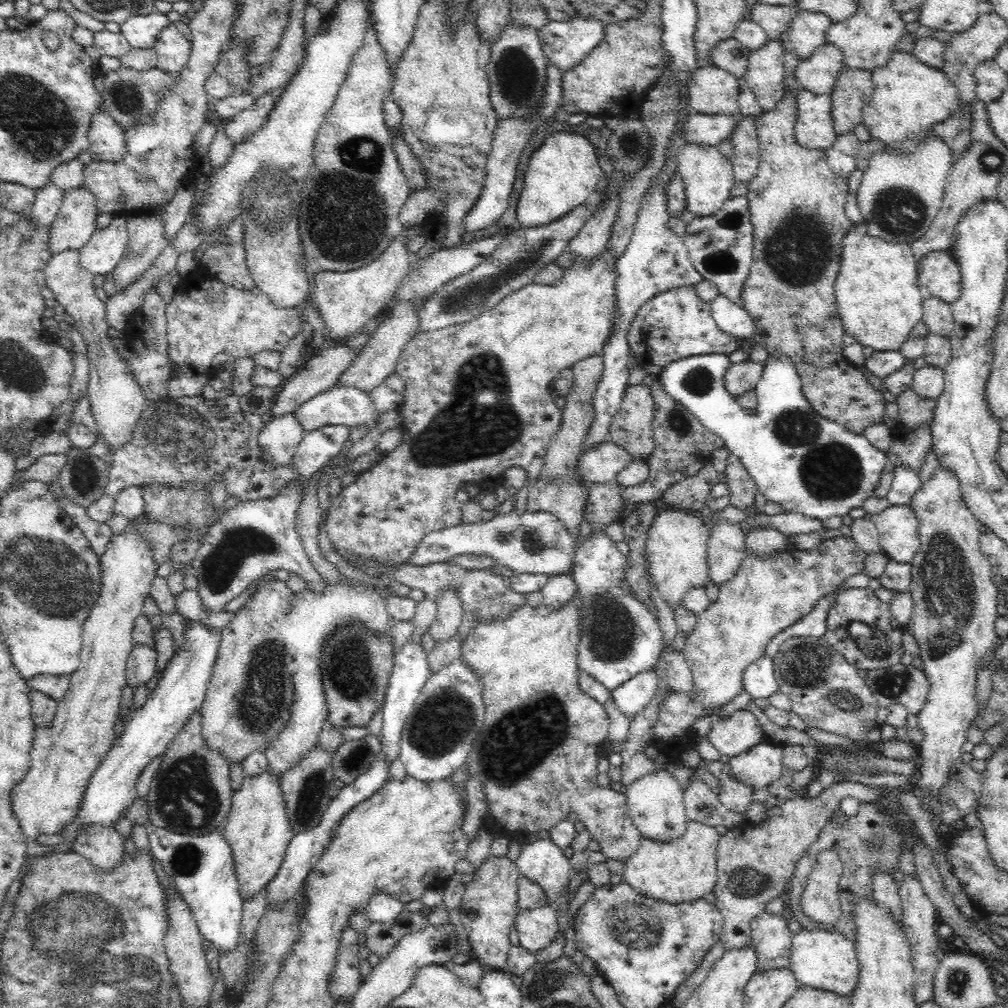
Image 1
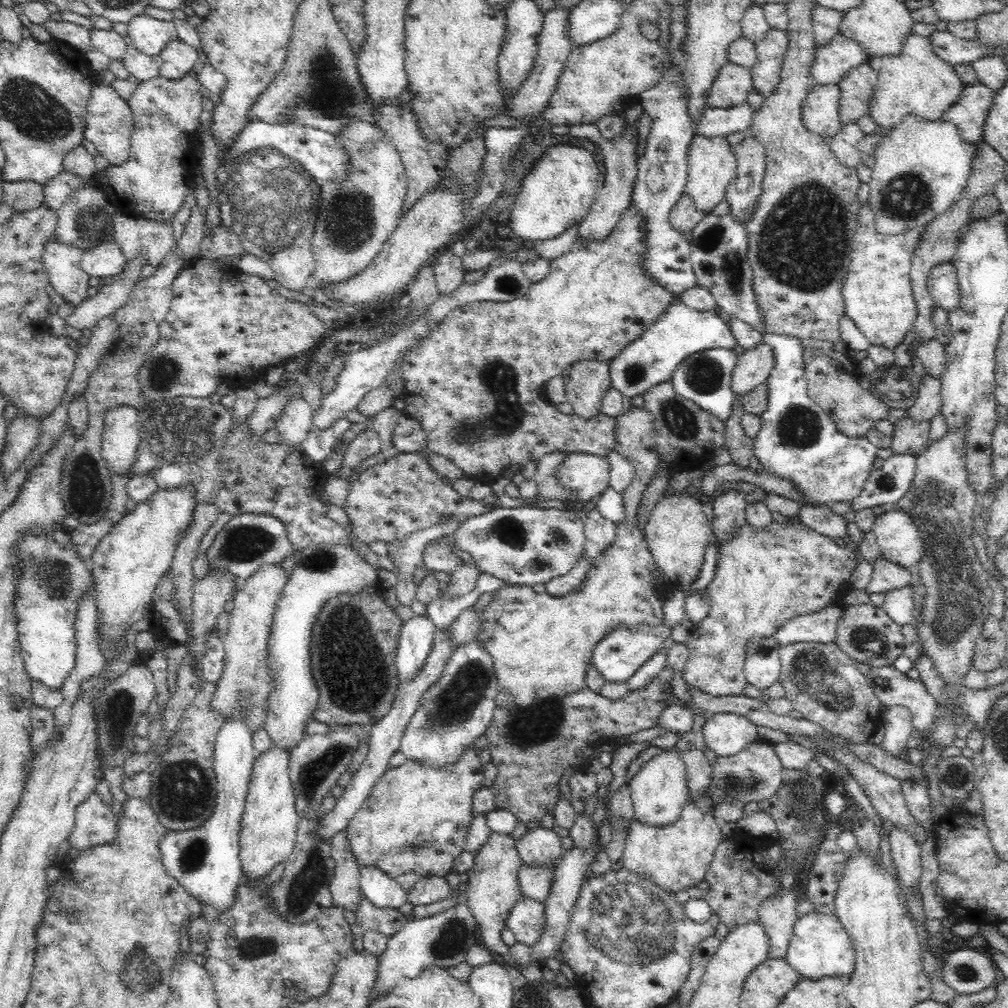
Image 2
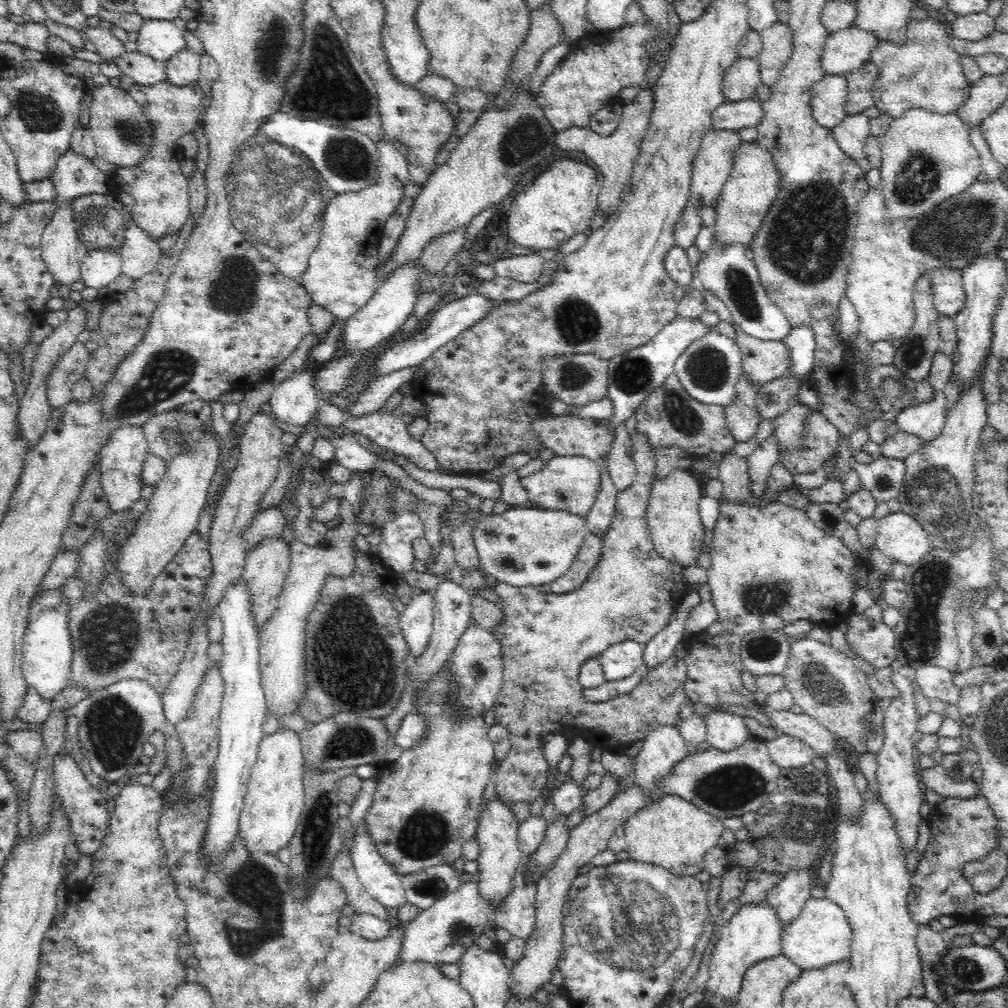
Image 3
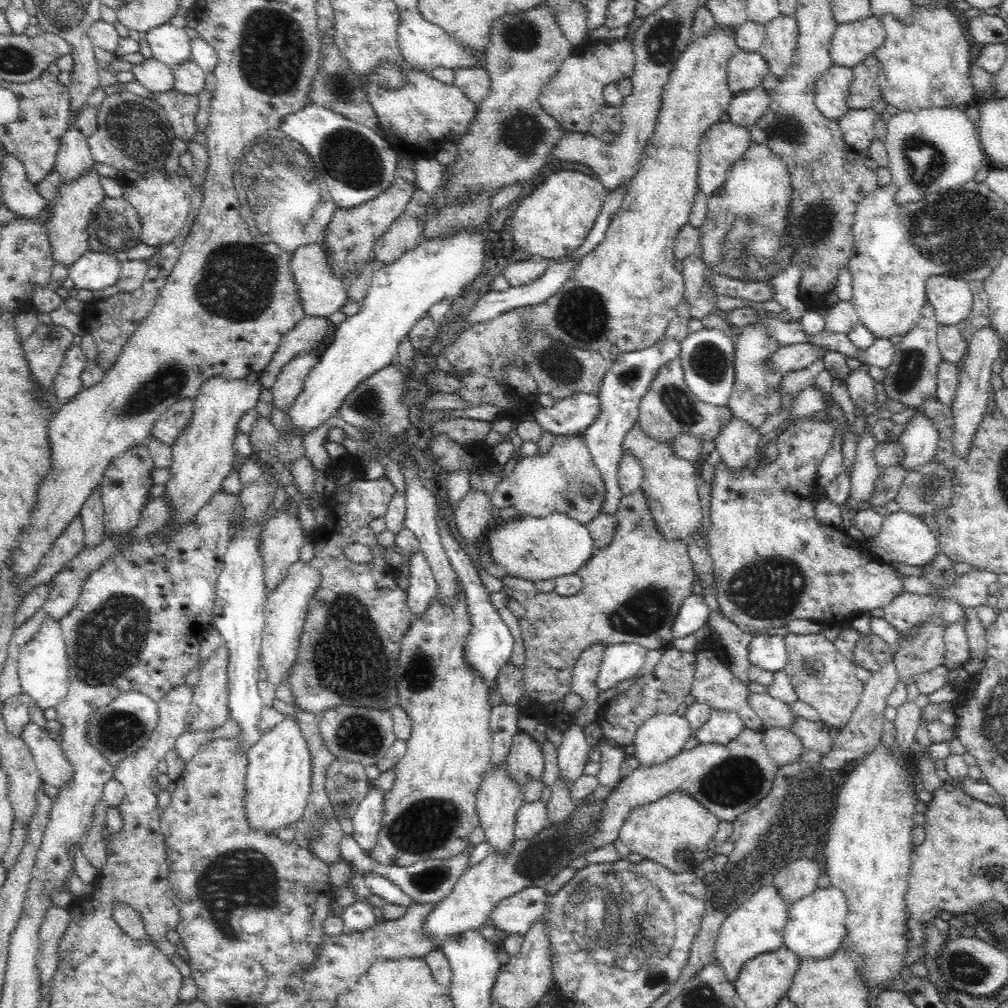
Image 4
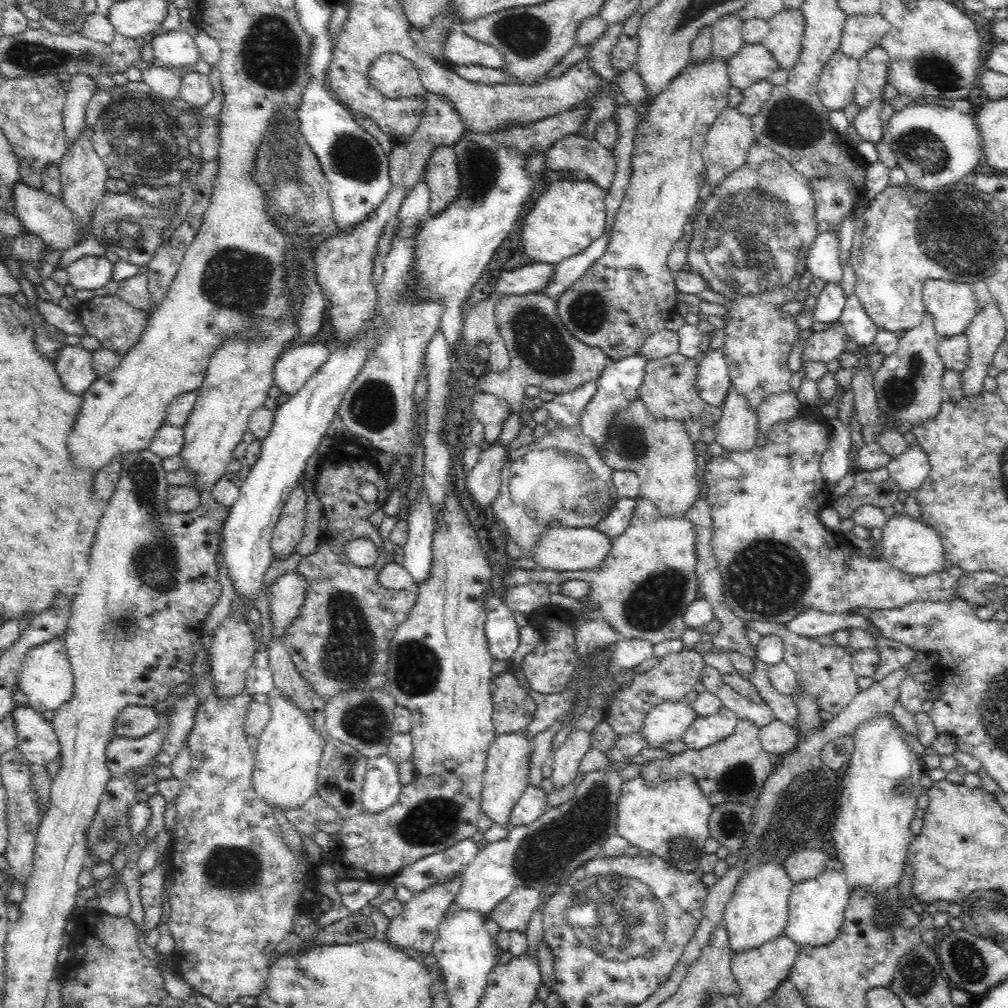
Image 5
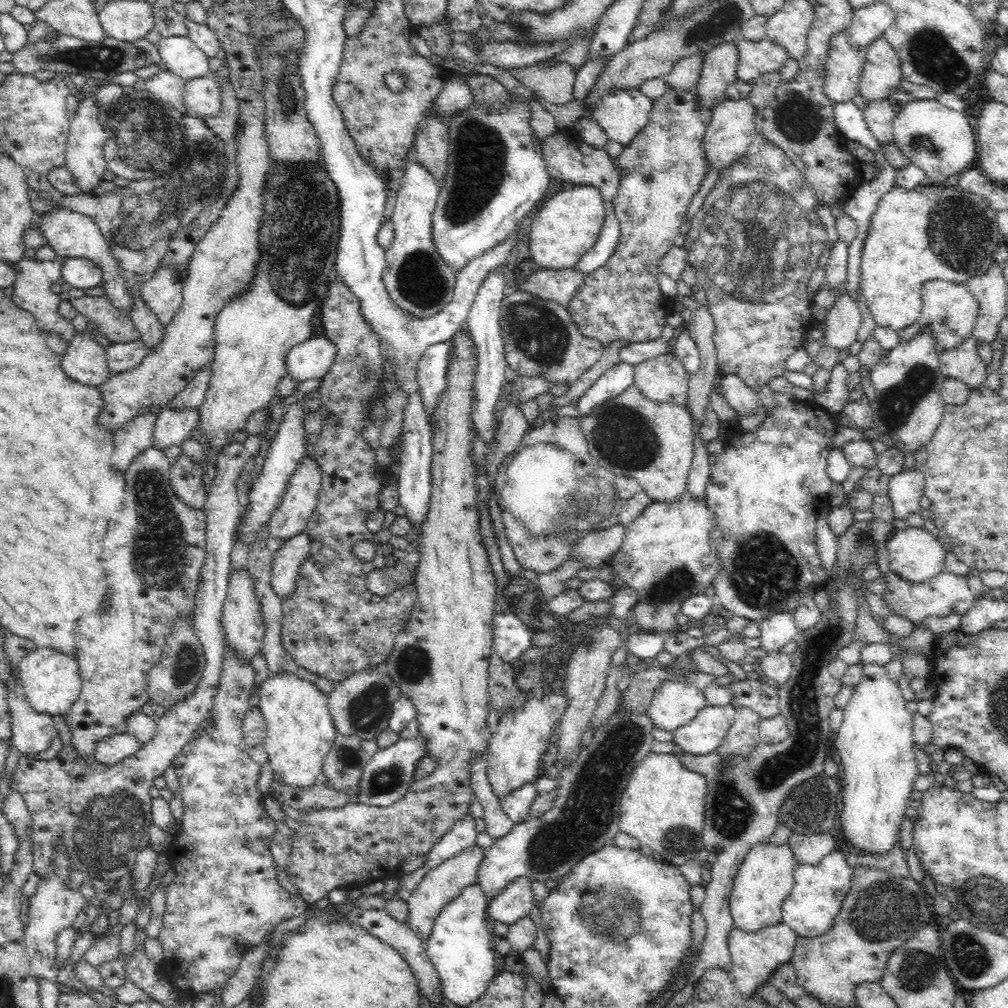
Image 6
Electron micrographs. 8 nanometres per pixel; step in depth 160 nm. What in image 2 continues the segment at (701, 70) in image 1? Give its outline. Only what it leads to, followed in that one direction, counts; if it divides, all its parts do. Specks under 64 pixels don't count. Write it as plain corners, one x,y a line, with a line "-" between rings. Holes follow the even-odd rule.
728,62
708,88
707,107
732,108
746,103
747,96
752,92
750,69

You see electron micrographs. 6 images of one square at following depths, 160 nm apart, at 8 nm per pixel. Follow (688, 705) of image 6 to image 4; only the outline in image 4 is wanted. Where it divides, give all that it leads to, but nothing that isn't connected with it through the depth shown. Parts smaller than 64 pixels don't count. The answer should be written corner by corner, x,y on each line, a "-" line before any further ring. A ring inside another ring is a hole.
656,713
656,716
645,720
636,732
636,738
633,741
634,747
636,747
634,756
640,765
664,764
678,756
680,752
684,752
685,744
692,736
693,733
685,718
680,718
678,714
674,713

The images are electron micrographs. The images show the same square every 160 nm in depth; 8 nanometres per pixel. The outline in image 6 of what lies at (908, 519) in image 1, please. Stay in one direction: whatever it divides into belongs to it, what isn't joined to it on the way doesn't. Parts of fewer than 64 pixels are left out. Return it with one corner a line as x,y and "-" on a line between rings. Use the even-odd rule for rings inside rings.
923,527
897,529
885,550
891,570
910,583
926,582
940,574
947,553
940,541

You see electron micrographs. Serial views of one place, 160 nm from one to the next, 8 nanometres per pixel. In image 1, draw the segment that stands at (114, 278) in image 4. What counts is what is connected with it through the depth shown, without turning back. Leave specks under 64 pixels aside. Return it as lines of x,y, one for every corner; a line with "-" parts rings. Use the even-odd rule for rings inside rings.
115,215
110,224
102,229
96,229
88,242
79,250
81,266
92,275
107,275
112,273
122,261
128,245
127,219
122,215

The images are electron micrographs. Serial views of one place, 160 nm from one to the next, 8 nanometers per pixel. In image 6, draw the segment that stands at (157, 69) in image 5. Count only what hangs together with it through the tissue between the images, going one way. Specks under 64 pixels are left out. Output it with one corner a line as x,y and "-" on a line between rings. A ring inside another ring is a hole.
164,69
143,80
140,87
146,89
160,100
167,102
186,116
188,110
183,99
184,84
185,80
181,76

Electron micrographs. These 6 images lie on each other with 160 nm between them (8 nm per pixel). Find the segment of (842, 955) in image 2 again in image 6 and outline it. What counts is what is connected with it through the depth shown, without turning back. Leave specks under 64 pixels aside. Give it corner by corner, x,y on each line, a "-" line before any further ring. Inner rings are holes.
844,850
828,853
820,864
798,865
794,870
794,886
782,903
783,923
799,937
817,937
832,928
851,888
853,869
846,864

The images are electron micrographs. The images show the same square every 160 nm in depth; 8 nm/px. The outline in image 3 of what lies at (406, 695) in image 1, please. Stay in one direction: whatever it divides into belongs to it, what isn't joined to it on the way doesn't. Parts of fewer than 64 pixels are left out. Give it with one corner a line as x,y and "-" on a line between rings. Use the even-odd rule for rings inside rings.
426,591
405,606
399,618
400,632
407,641
408,661
416,660
426,649
433,633
434,601

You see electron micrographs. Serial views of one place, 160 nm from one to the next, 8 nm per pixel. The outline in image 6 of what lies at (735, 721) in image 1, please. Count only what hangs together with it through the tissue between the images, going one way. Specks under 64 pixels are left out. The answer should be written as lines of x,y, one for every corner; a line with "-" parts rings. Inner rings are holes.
730,704
726,706
706,706
698,712
698,714
688,721
688,724
676,729
674,732
674,742
684,753
689,753
695,756
706,755
713,752
722,743
722,740
727,736
735,719
736,709

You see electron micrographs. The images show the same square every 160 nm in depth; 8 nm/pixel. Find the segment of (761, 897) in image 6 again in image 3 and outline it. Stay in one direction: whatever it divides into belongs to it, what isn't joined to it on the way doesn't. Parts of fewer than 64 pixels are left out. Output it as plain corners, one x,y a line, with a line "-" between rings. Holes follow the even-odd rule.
766,900
756,904
742,904
720,930
721,934
711,952
709,976
705,988
709,993
738,1005
745,972
752,965
781,954
783,930
780,928
779,916

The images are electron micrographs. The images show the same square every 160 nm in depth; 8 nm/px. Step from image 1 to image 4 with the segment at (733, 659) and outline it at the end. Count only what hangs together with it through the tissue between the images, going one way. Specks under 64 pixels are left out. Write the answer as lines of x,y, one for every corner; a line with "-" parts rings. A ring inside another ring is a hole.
813,416
804,417
796,422
792,422
784,432
781,432
775,442
779,452
776,460
768,460
765,458
763,463
756,460
748,463
746,467
741,468
739,473
732,473
731,469
721,461
714,467
714,483
711,486
710,498
710,516
712,526
709,529
709,553
712,559
712,572
715,578
715,587
717,590
717,602
720,612
734,625
740,628
744,633
755,634
756,632
764,632
770,628
782,628
794,619
808,619
821,624
822,626
835,626
849,622
852,617
859,611
874,610
874,608
883,609
888,606
892,600
903,592
902,573
894,569
890,563
882,562
881,557
870,553
868,549
862,547
860,542
854,538
849,538
848,534
838,532
827,525
821,524
816,520
814,512
814,504
820,500
821,496
816,496
817,472
820,463
828,449
832,446
834,433
836,428
832,423
832,419
819,418
814,419
-
705,639
698,645
698,650
694,653
694,661
696,668
694,668
694,676
690,686
689,694
694,698
694,702
705,704
710,707
710,710
734,711
742,719
746,729
753,731
761,731
763,720
754,712
754,709
749,703
749,687
746,683
736,678
729,667
719,662
718,658
713,652
713,641
717,639

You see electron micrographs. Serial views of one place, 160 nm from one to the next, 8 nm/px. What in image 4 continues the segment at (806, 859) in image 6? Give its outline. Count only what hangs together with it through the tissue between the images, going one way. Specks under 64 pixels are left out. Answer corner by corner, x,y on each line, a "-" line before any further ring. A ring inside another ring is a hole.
794,860
774,878
773,884
779,895
791,905
817,889
819,873
821,870
813,860

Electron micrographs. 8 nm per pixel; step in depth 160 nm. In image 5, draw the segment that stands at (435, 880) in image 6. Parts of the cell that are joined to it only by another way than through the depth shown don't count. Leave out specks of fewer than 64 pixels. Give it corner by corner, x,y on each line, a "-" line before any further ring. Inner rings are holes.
460,875
450,878
448,881
437,882
432,888
412,895
412,898
406,904
403,904
403,911
398,916
389,919
385,933
392,948
398,950
414,948
414,950
420,950
420,952
433,952
433,946
439,933
440,921
444,917
444,912
454,902
459,888

